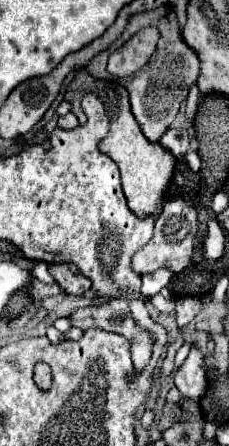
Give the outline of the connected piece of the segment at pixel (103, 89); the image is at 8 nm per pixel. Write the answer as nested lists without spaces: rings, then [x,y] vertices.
[[[80,70],[76,74],[76,78],[70,82],[70,86],[66,88],[66,94],[64,94],[64,100],[72,104],[72,114],[76,114],[82,124],[86,122],[86,116],[82,112],[80,100],[86,92],[98,94],[100,102],[104,104],[106,116],[110,120],[110,132],[106,138],[102,138],[98,142],[98,148],[102,154],[110,156],[116,162],[116,166],[120,170],[120,178],[122,178],[122,190],[128,200],[128,208],[132,208],[132,212],[140,218],[158,216],[162,212],[162,204],[166,202],[166,192],[172,182],[176,158],[166,148],[160,148],[160,144],[148,142],[146,136],[140,132],[140,126],[136,124],[136,120],[130,112],[126,88],[110,86],[106,80],[96,80],[86,70]]]

